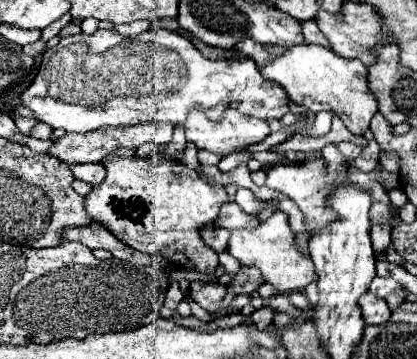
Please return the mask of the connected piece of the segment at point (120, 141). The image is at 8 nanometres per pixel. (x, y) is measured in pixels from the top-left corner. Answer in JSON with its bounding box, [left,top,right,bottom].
[49,123,173,165]

